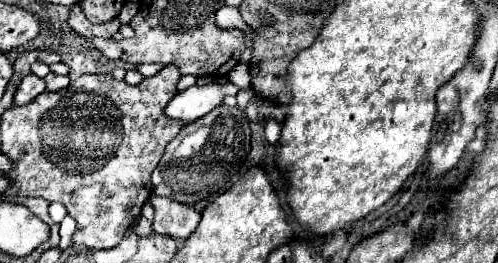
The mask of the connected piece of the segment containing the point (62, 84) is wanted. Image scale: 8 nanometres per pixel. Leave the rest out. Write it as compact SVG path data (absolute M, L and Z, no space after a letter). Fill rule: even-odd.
M50 72L44 80L46 80L46 90L50 90L50 92L52 92L52 90L62 90L62 88L66 88L68 82L70 82L68 76L56 76L56 74L52 74L52 72Z

